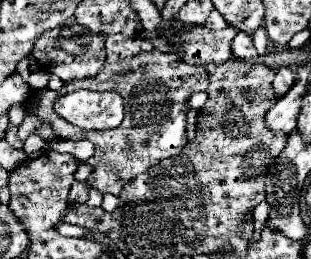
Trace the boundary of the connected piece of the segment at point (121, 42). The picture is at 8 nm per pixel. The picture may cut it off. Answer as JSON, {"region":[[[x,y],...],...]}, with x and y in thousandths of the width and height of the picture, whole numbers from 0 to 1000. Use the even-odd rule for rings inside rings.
{"region":[[[357,131],[338,154],[338,193],[344,193],[344,232],[376,239],[389,224],[415,224],[453,201],[447,185],[453,147],[447,139],[402,139],[402,131]]]}

